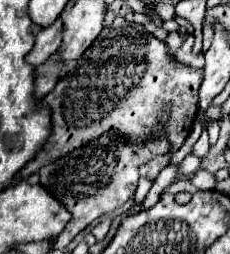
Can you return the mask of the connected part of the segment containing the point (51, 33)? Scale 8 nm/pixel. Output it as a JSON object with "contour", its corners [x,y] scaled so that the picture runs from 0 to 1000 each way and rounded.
{"contour":[[[261,75],[235,83],[217,106],[174,114],[157,130],[157,169],[139,201],[113,217],[113,248],[139,264],[165,264],[191,240],[209,240],[209,224],[252,201],[252,161],[270,161],[270,83]]]}

